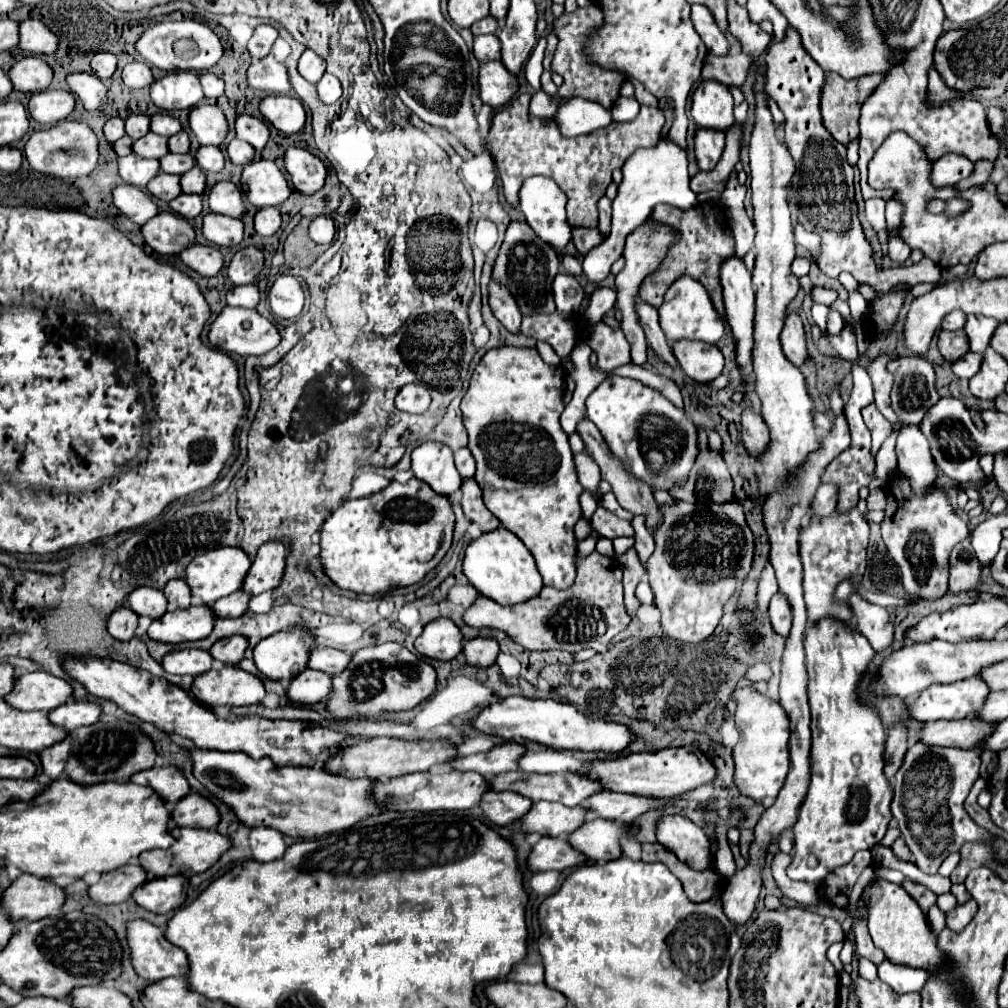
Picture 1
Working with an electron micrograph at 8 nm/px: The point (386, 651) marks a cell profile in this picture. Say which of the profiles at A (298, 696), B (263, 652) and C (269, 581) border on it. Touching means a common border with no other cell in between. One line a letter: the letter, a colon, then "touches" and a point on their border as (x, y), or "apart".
A: touches (329, 689)
B: apart
C: apart

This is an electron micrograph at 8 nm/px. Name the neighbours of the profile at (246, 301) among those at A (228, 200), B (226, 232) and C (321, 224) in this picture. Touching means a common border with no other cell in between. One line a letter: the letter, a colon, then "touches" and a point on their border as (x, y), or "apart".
A: apart
B: apart
C: apart

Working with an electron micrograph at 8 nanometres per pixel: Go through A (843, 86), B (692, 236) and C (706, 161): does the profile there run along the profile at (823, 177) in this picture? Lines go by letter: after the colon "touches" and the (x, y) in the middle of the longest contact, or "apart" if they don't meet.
A: touches (821, 117)
B: apart
C: apart

